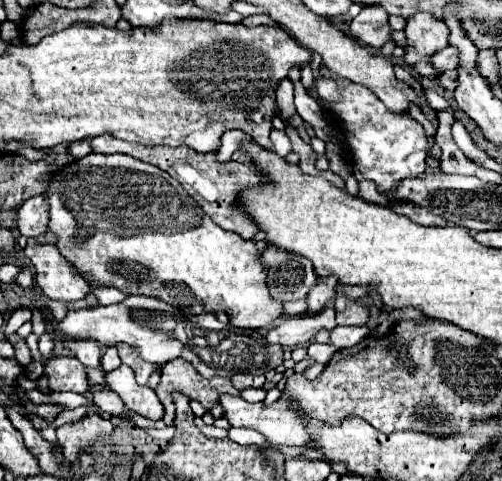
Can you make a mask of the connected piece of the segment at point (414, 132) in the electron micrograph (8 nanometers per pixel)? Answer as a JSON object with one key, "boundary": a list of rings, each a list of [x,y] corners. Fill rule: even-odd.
{"boundary":[[[326,65],[320,67],[322,75],[330,77],[342,95],[338,101],[326,101],[318,99],[320,107],[332,115],[332,119],[340,125],[346,143],[352,151],[352,161],[358,171],[370,181],[376,183],[378,189],[390,191],[394,183],[398,183],[404,177],[418,177],[426,171],[426,147],[428,139],[424,133],[424,127],[410,119],[408,113],[394,113],[386,109],[386,105],[366,87],[356,85],[352,81],[346,81],[344,77],[334,75]]]}

